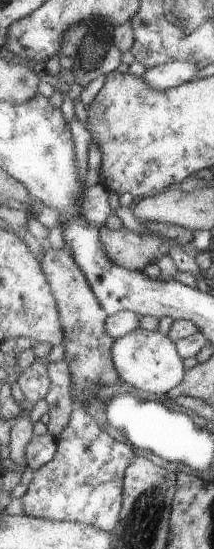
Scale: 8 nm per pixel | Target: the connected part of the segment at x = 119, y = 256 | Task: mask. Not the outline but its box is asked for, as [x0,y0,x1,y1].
[100,225,170,270]

